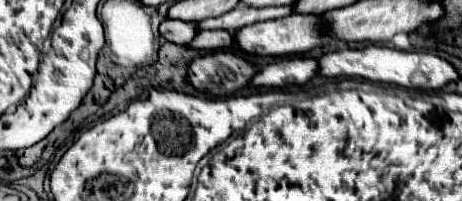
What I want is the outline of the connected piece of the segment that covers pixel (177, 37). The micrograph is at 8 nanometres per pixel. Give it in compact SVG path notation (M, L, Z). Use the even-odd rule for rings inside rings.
M162 21L160 23L160 35L176 45L188 45L188 41L194 39L196 35L196 23L186 23L186 21Z

